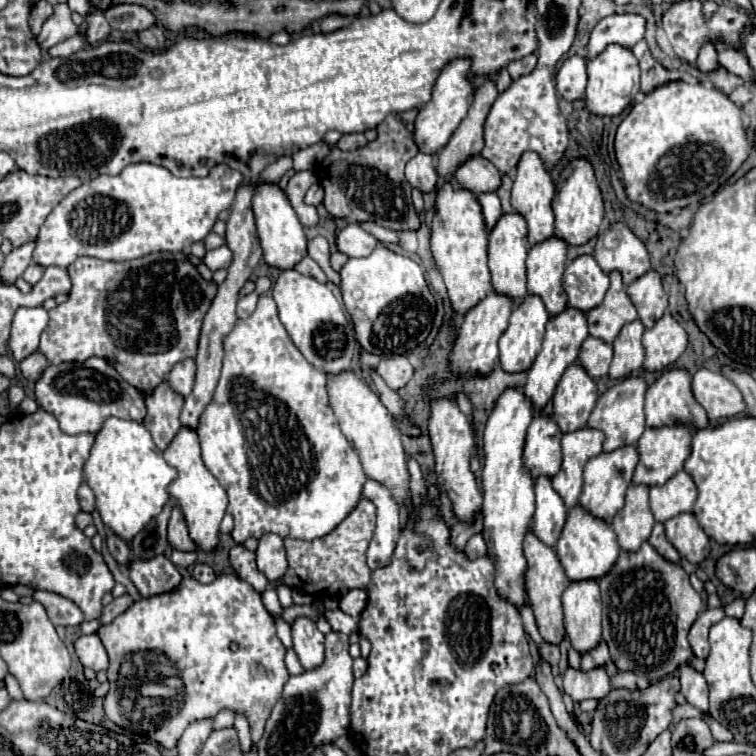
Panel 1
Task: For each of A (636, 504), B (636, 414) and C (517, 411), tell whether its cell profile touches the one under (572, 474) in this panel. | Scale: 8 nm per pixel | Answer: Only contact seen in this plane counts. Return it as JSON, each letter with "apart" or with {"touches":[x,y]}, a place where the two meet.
{"A":"apart","B":{"touches":[600,431]},"C":"apart"}

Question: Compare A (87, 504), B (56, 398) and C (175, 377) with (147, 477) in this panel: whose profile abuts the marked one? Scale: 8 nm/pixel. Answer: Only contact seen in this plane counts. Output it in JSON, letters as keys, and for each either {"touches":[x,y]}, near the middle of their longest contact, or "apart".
{"A":{"touches":[92,492]},"B":{"touches":[117,417]},"C":"apart"}

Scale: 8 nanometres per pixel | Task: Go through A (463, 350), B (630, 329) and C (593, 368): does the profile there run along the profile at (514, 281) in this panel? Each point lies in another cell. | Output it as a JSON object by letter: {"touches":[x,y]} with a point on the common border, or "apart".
{"A":{"touches":[505,294]},"B":"apart","C":"apart"}

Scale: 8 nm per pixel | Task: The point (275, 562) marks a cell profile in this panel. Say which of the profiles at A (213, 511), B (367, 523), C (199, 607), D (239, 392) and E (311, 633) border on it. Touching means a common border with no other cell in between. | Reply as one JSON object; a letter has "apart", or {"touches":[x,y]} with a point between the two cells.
{"A":"apart","B":{"touches":[286,558]},"C":"apart","D":{"touches":[273,532]},"E":"apart"}

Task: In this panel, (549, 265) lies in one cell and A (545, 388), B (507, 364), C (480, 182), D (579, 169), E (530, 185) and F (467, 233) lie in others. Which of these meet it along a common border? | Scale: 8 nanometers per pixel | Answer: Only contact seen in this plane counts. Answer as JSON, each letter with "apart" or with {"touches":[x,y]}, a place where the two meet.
{"A":{"touches":[560,312]},"B":{"touches":[542,301]},"C":"apart","D":{"touches":[561,238]},"E":{"touches":[542,240]},"F":"apart"}

